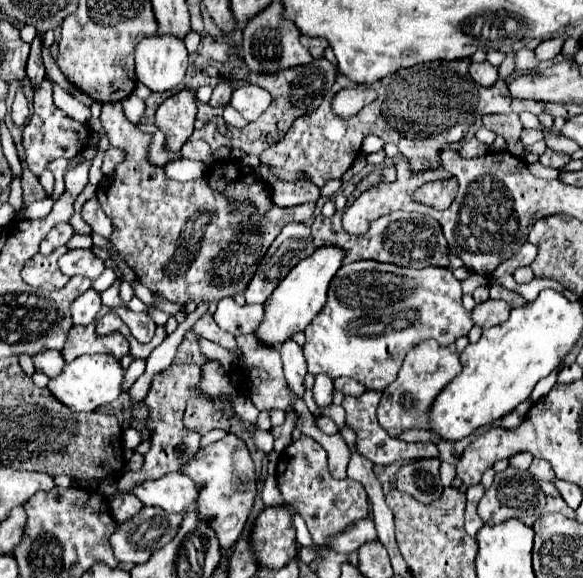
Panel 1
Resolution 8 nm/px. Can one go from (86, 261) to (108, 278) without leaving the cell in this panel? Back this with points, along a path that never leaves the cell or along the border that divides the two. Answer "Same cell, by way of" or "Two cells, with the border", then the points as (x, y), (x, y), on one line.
Two cells, with the border (91, 281), (98, 278), (98, 276), (100, 276), (100, 274), (104, 272), (105, 267)

